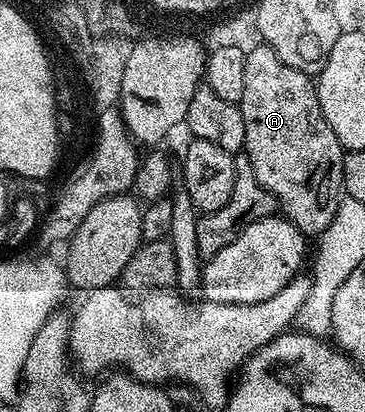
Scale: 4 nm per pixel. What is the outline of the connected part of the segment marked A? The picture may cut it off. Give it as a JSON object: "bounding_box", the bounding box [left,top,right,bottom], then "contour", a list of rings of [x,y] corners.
{"bounding_box":[239,45,347,237],"contour":[[[264,45],[249,47],[247,57],[247,86],[243,88],[243,97],[239,104],[243,113],[243,129],[245,130],[244,155],[251,161],[251,169],[255,169],[255,177],[259,177],[259,185],[267,189],[277,199],[280,214],[294,223],[301,234],[306,237],[319,237],[331,225],[343,198],[343,161],[347,154],[339,145],[339,137],[331,133],[331,125],[323,117],[323,109],[319,109],[319,97],[314,80],[299,69],[291,69],[291,65],[283,65],[279,61],[279,53]]]}

